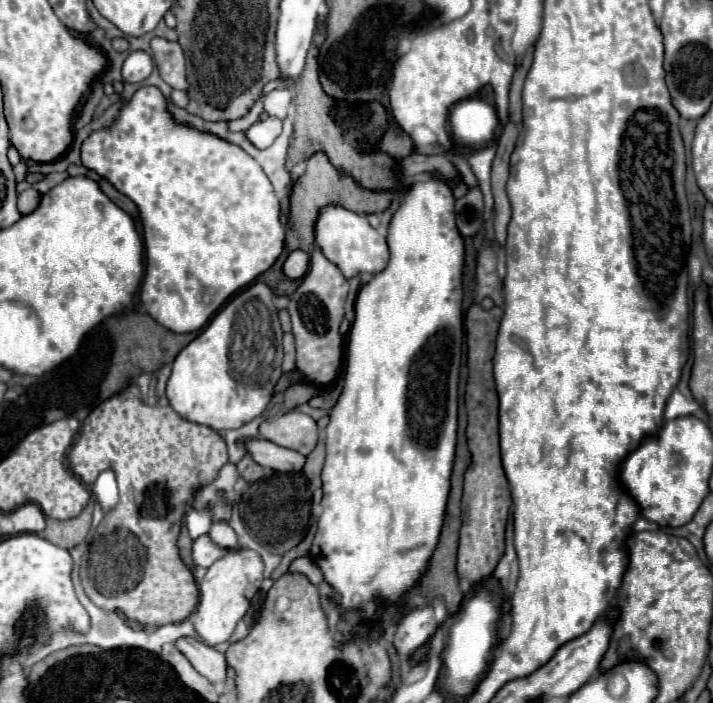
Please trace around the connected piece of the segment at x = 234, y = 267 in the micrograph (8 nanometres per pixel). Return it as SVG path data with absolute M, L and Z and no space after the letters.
M154 86L140 88L132 96L132 100L122 108L118 120L110 128L90 134L90 138L82 144L82 164L88 166L90 170L96 170L100 176L108 178L122 194L126 194L128 198L132 198L136 202L136 206L140 210L142 226L144 226L144 246L146 246L146 276L142 282L140 300L142 300L144 308L148 310L148 314L154 316L154 320L158 320L158 324L166 326L172 332L194 332L194 330L200 330L202 326L206 326L206 322L216 314L216 310L232 294L236 294L240 288L252 284L262 272L266 272L276 262L276 258L284 250L284 226L280 224L280 200L274 194L274 188L272 188L270 180L266 178L264 170L260 168L260 164L254 158L250 158L236 144L230 144L230 142L224 142L212 134L204 134L194 128L176 124L166 110L166 98Z

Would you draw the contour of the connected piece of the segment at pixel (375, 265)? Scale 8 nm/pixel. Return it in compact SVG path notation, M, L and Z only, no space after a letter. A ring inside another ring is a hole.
M328 206L320 210L316 222L316 246L322 248L324 256L334 262L344 278L354 278L360 274L378 274L388 264L388 242L378 230L374 230L364 214L350 212L342 206Z

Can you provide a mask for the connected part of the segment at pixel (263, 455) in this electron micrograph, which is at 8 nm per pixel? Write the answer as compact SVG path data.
M252 440L246 444L246 448L260 466L272 468L276 472L300 472L306 462L306 456L300 452L276 446L270 440Z

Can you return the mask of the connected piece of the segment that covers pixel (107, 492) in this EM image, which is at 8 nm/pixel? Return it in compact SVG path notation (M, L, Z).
M110 468L104 470L98 476L98 480L94 482L92 494L100 502L100 506L102 506L104 512L108 512L110 508L114 508L114 504L118 502L118 488L116 488L116 474Z

